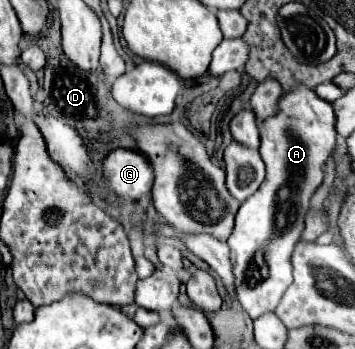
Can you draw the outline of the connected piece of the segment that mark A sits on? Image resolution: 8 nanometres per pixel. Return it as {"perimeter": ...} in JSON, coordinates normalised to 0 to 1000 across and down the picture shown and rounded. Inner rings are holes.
{"perimeter":[[[842,244],[831,261],[803,266],[792,284],[792,318],[775,335],[758,335],[735,352],[735,421],[730,438],[746,461],[752,501],[741,530],[713,553],[668,605],[662,650],[651,679],[639,685],[651,708],[651,754],[656,754],[656,788],[662,788],[662,840],[679,868],[679,880],[701,897],[707,914],[724,914],[730,903],[769,891],[786,868],[786,851],[803,840],[803,828],[820,817],[820,725],[831,696],[848,679],[854,662],[854,628],[870,599],[876,559],[910,519],[910,479],[927,456],[927,444],[944,427],[944,318],[938,301],[910,289],[887,272],[887,261],[865,255],[859,244]]]}

